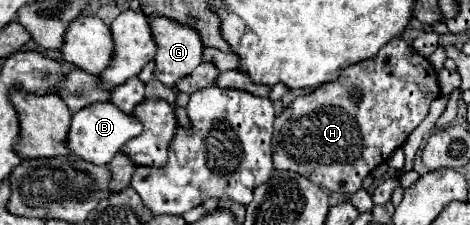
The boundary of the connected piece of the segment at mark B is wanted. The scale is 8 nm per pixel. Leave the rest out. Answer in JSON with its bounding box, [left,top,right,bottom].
[68,102,142,164]

